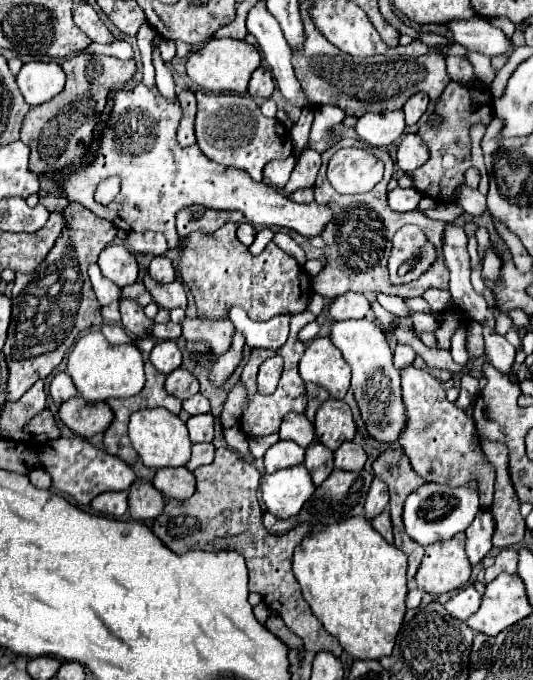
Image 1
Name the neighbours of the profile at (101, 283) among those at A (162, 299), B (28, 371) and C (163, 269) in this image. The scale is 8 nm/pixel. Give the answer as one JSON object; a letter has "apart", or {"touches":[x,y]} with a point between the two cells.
{"A":"apart","B":{"touches":[92,285]},"C":"apart"}

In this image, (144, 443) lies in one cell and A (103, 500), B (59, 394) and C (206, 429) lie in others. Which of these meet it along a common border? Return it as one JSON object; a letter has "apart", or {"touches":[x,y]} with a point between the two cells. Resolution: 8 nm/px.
{"A":"apart","B":"apart","C":{"touches":[188,434]}}

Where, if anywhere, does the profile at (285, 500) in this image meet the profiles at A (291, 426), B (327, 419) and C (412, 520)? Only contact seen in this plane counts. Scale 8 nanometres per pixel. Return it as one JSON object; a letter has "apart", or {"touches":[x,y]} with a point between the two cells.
{"A":"apart","B":"apart","C":"apart"}

